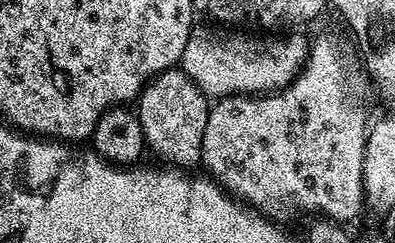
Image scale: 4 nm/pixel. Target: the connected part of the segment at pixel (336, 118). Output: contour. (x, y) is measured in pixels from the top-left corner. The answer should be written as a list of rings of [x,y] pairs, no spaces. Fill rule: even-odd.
[[[321,33],[317,38],[312,38],[309,47],[309,60],[305,62],[305,68],[298,73],[288,87],[276,93],[266,93],[264,95],[234,95],[222,97],[212,102],[207,119],[206,131],[203,133],[200,164],[205,165],[204,172],[212,180],[216,181],[222,189],[231,197],[236,197],[238,201],[250,205],[264,217],[268,217],[278,223],[285,223],[288,217],[293,217],[296,213],[311,213],[310,215],[320,215],[322,218],[329,218],[338,223],[348,223],[360,215],[361,209],[365,205],[365,188],[363,187],[363,155],[365,154],[365,139],[367,130],[371,124],[371,116],[365,110],[365,96],[371,89],[371,81],[367,76],[355,54],[350,53],[350,47],[337,37],[332,37],[329,33]]]

